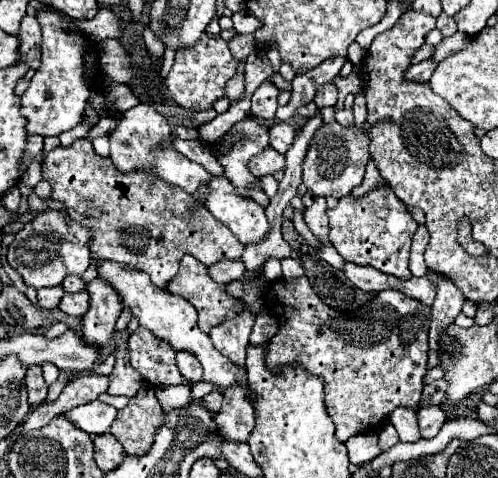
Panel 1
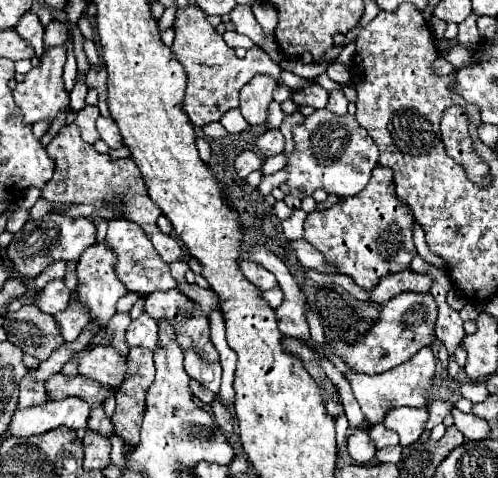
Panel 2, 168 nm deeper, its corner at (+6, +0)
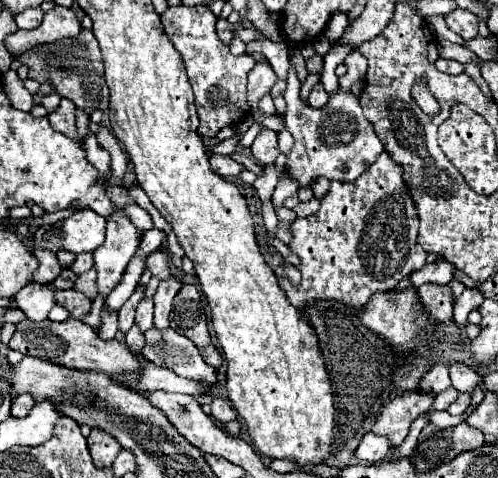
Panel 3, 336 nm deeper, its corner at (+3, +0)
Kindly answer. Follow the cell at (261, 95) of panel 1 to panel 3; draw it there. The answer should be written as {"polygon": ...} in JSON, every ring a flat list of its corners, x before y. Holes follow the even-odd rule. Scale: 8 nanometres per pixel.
{"polygon":[[266,61,256,63,256,67,248,73,248,103,252,107,252,113,258,109,260,97,270,93,276,79,278,79,276,73,272,71,272,67]]}

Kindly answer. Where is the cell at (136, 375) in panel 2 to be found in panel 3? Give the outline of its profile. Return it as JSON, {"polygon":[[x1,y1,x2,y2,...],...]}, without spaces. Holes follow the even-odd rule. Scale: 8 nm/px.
{"polygon":[[132,325,132,329,126,333,126,345,128,349,132,349,132,353,140,353,140,349,144,347,144,335,136,325]]}

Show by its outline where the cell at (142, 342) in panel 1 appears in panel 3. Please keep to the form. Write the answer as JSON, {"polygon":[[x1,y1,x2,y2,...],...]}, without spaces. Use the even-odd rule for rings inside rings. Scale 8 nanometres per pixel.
{"polygon":[[144,297,136,309,136,325,146,331,150,327,154,327,152,323,152,317,154,317,154,303,152,303,152,297]]}

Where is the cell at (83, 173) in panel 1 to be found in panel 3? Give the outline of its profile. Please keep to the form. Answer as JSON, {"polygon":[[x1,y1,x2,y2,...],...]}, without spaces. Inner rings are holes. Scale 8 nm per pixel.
{"polygon":[[62,99,60,105,52,113,48,113,48,121,50,121,52,129,56,129,58,133,64,133,64,135,72,137,74,141,78,141,76,139,74,113,76,113,76,105,72,105,72,101,68,101,68,99]]}

